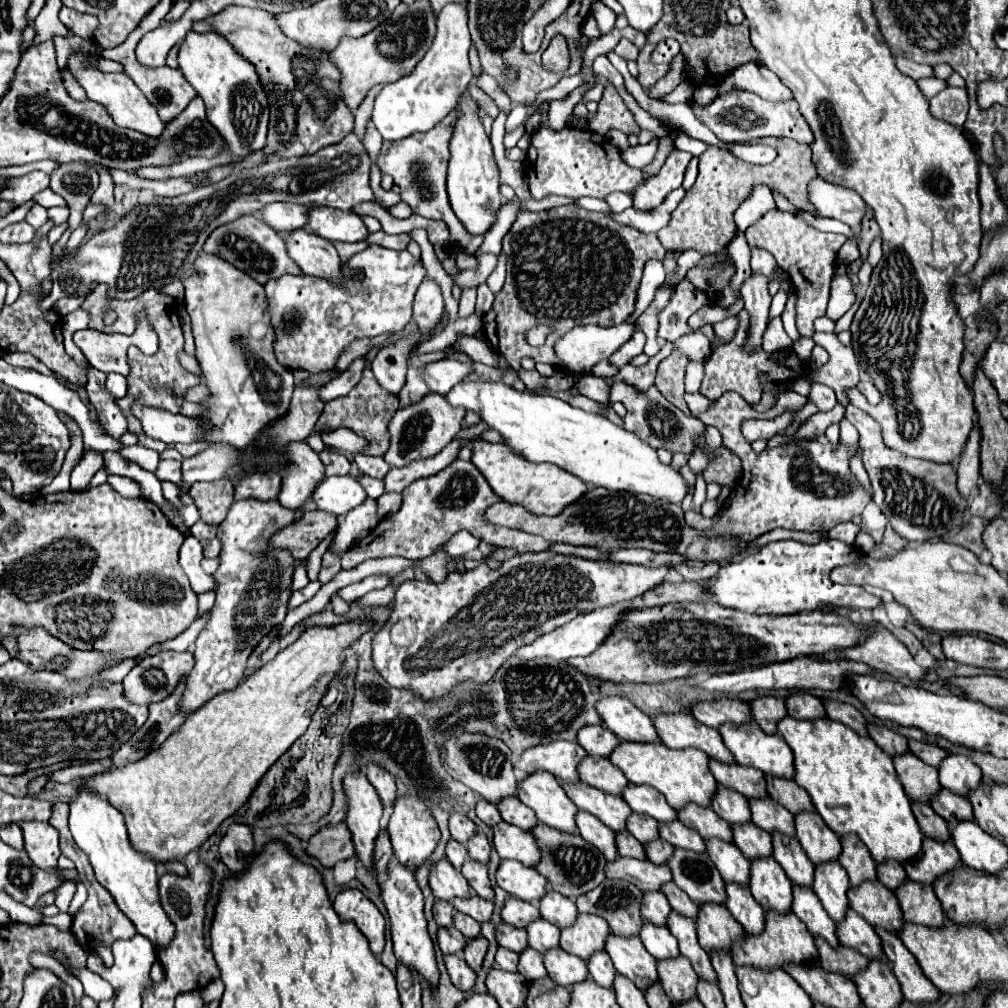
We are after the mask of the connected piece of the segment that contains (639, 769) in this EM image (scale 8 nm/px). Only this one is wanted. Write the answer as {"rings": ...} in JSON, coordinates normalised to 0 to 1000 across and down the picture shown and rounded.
{"rings":[[[615,736],[611,746],[603,750],[609,760],[613,760],[623,776],[627,778],[645,778],[653,786],[659,788],[667,802],[677,802],[683,796],[690,796],[694,800],[704,800],[704,794],[712,782],[706,766],[702,764],[702,750],[690,742],[667,744],[659,738],[645,738],[645,736]]]}

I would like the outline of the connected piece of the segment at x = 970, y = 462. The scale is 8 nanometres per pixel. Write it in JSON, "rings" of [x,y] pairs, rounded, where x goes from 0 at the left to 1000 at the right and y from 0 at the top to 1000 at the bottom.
{"rings":[[[966,421],[956,448],[950,454],[950,486],[960,494],[962,486],[970,480],[972,474],[972,423]]]}

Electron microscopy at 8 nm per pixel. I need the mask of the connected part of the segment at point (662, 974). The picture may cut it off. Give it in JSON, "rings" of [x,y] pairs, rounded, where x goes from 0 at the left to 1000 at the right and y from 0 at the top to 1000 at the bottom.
{"rings":[[[677,946],[659,954],[653,954],[653,972],[661,982],[667,996],[675,996],[687,988],[690,988],[692,968]]]}

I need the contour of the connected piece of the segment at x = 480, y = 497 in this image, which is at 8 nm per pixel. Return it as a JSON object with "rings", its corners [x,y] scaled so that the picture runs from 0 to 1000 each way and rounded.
{"rings":[[[450,456],[438,468],[411,476],[405,484],[401,484],[401,496],[393,510],[381,514],[363,534],[359,534],[353,542],[349,542],[339,552],[339,565],[349,565],[361,556],[369,554],[385,554],[399,552],[407,556],[419,556],[433,548],[433,544],[440,542],[454,526],[464,526],[474,536],[488,538],[496,544],[510,544],[512,548],[538,548],[550,542],[536,532],[528,532],[518,526],[508,526],[500,522],[490,522],[480,514],[480,506],[494,498],[496,494],[486,486],[484,478],[478,474],[476,466],[466,456]]]}

